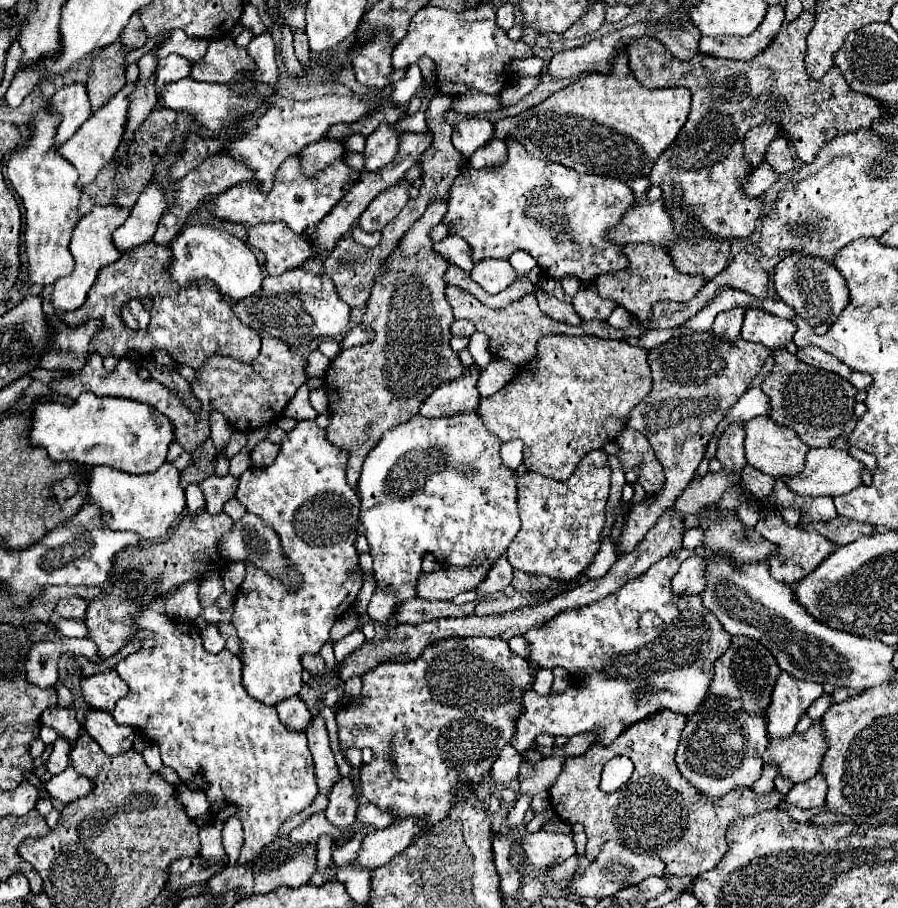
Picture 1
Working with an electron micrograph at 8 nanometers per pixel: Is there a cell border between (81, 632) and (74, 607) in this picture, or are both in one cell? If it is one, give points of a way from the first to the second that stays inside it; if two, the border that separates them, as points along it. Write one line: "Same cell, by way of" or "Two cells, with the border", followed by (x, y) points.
Two cells, with the border (55, 616), (66, 619), (84, 620)

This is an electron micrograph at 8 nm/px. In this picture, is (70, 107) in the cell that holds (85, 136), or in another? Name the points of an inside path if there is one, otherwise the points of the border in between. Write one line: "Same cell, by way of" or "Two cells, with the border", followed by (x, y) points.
Two cells, with the border (57, 149), (59, 146), (63, 146), (77, 132), (81, 124), (91, 117), (92, 112)

